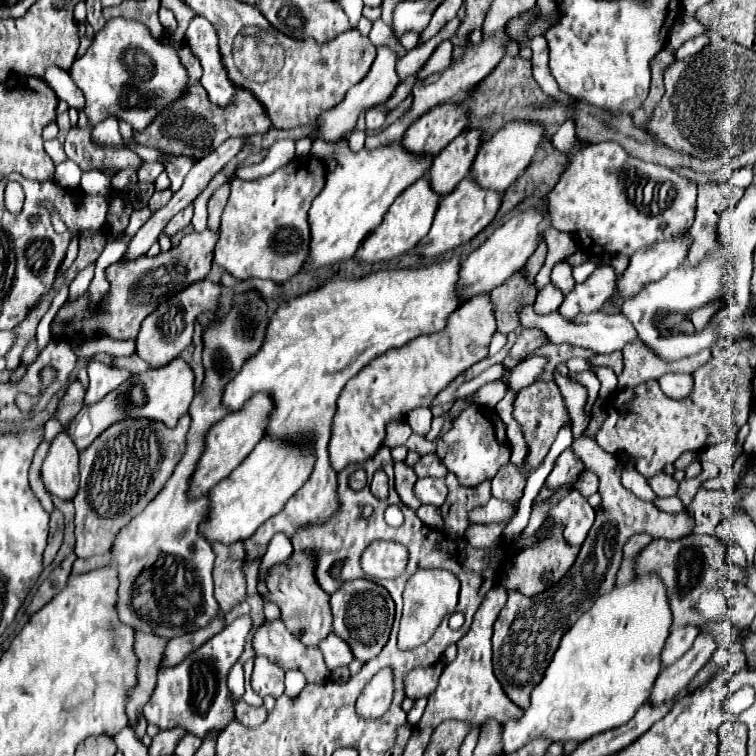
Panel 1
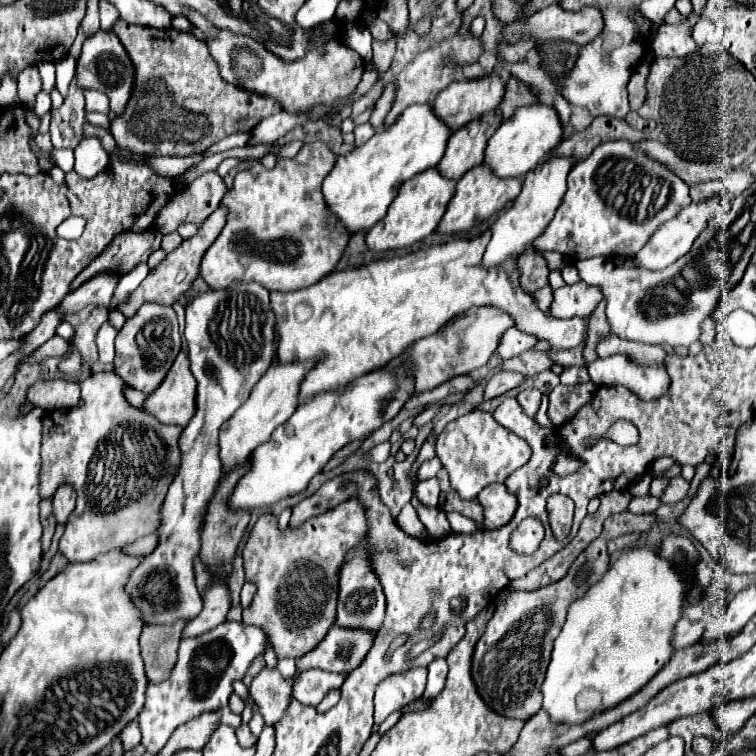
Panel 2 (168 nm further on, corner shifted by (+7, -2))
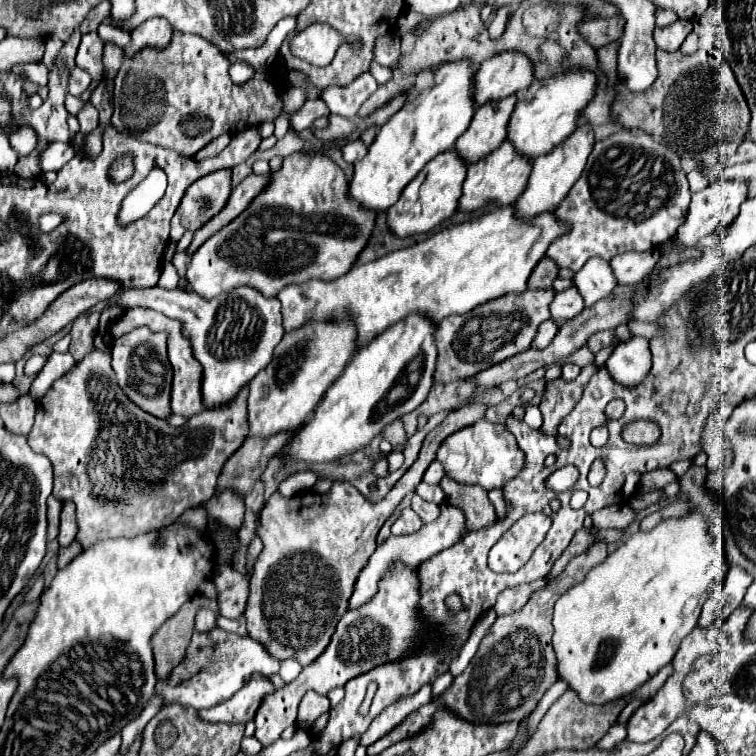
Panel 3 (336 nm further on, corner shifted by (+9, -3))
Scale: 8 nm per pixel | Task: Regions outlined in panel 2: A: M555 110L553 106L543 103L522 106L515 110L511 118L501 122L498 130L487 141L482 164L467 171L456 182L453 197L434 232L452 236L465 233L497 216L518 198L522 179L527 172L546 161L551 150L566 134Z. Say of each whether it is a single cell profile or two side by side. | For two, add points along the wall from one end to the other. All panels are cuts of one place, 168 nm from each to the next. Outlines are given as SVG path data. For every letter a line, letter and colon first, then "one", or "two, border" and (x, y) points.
A: two, border (482, 164), (486, 165), (499, 177), (519, 177), (521, 179)

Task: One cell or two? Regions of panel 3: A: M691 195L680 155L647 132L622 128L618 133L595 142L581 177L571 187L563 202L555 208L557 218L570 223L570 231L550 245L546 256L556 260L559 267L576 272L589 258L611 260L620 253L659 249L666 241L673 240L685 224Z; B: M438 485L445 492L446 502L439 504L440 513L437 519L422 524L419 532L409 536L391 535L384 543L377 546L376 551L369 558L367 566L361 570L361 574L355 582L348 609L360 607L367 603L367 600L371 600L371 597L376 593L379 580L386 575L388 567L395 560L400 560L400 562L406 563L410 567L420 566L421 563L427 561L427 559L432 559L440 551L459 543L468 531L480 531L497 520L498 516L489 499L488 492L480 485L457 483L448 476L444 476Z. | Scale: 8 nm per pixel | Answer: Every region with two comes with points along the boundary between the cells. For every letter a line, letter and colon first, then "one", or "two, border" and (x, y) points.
A: one
B: two, border (446, 502), (454, 503), (462, 510), (465, 516), (467, 531)

